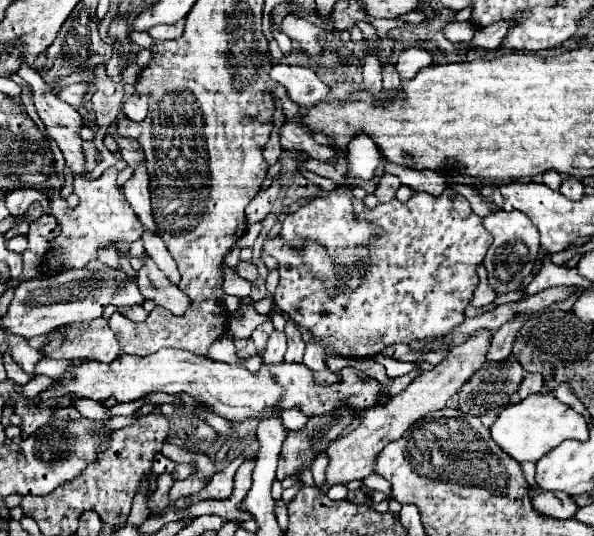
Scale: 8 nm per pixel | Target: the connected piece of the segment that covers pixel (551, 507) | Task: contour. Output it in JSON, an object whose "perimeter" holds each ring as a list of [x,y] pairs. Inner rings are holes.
{"perimeter":[[[540,491],[538,495],[534,495],[532,499],[536,511],[556,517],[556,519],[570,519],[574,517],[578,505],[574,501],[574,497],[562,493],[562,491]]]}

